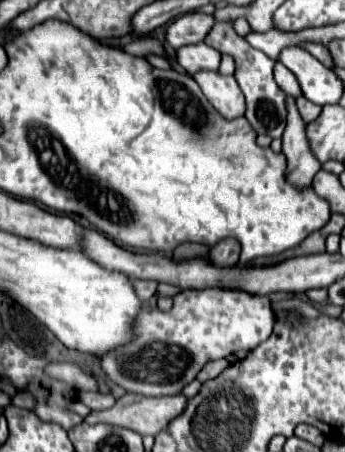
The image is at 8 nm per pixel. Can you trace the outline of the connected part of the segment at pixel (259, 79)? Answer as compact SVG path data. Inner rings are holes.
M217 22L211 28L205 38L205 44L209 44L222 54L231 54L235 58L237 70L235 70L235 80L239 82L243 94L245 94L245 102L247 102L247 112L245 118L249 120L249 124L255 128L255 132L259 134L269 134L271 138L279 138L283 134L285 128L285 92L277 86L277 82L273 80L273 66L275 60L269 58L267 54L263 54L261 50L251 48L245 38L237 36L233 32L231 22Z

